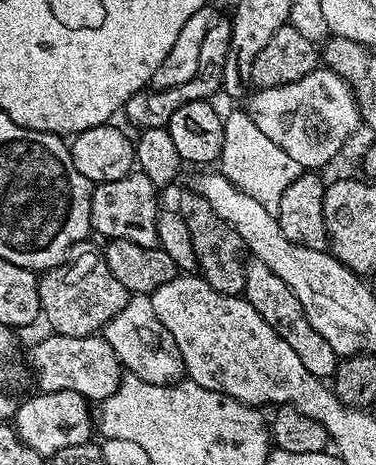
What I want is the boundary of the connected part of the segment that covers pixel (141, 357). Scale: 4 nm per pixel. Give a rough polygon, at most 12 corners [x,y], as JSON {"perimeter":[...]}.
{"perimeter":[[133,294],[101,337],[127,374],[175,384],[185,371],[150,294]]}

